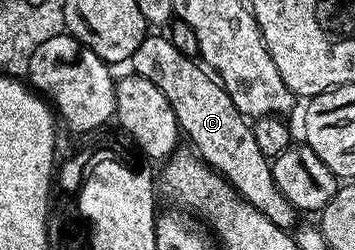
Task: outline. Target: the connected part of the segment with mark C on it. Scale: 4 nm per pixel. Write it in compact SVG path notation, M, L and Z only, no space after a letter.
M149 35L144 38L138 51L134 51L130 69L142 79L150 79L150 83L154 83L154 87L158 87L158 91L162 91L162 95L166 95L176 116L176 122L180 125L181 134L187 140L188 137L192 140L191 148L195 150L200 160L205 161L211 169L215 169L221 177L225 177L236 188L240 197L246 199L246 203L250 203L258 211L262 211L262 215L266 215L266 219L270 219L270 223L274 223L280 229L291 230L293 228L292 224L298 217L297 210L293 209L290 199L286 199L286 195L282 195L282 191L278 191L278 183L274 183L270 159L266 155L262 155L262 150L258 148L251 124L246 120L244 114L238 111L238 107L234 107L230 95L226 95L224 86L203 64L182 55L182 51L178 51L178 47L174 47L174 43L170 43L167 36Z

